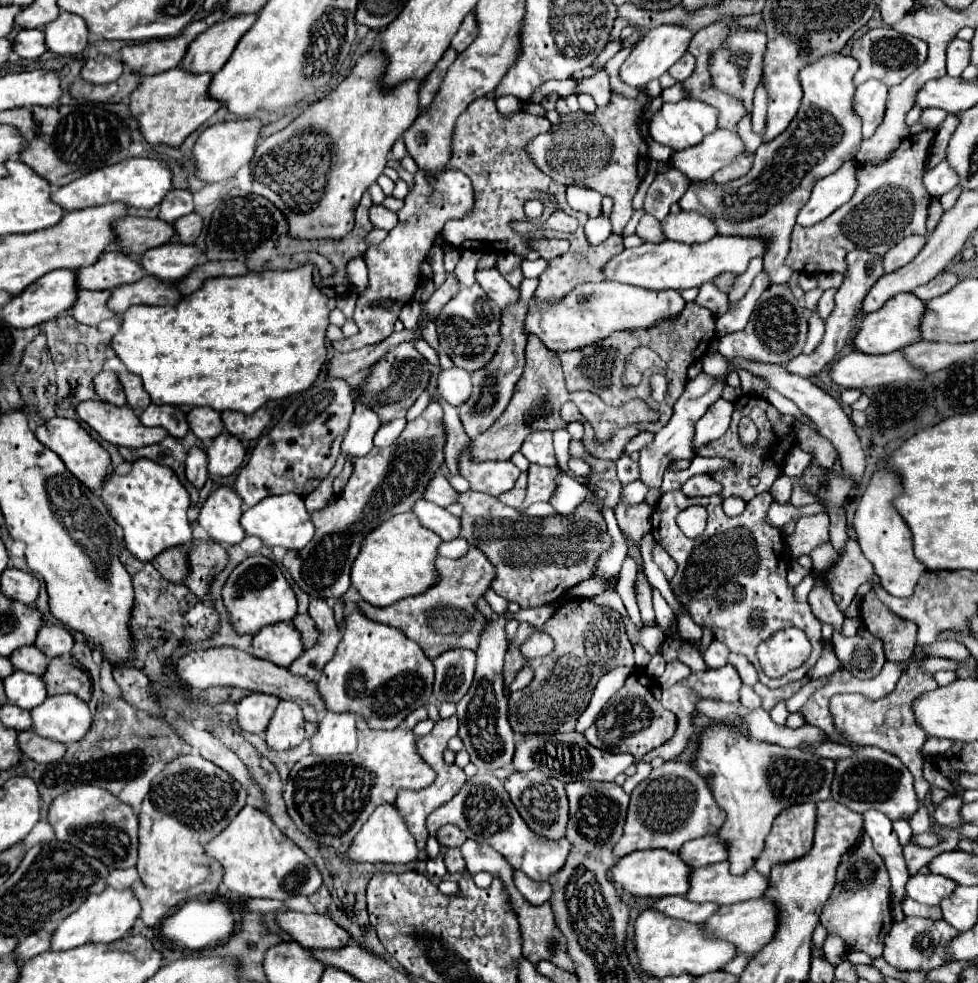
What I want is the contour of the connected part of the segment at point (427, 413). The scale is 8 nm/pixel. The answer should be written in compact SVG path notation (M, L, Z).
M430 403L420 417L410 421L398 441L390 447L374 447L364 457L350 457L354 473L348 479L344 493L334 505L312 513L316 533L312 541L300 551L286 551L284 567L296 585L310 597L340 599L350 587L350 567L358 555L362 539L384 519L412 511L440 463L444 461L444 425L442 407Z

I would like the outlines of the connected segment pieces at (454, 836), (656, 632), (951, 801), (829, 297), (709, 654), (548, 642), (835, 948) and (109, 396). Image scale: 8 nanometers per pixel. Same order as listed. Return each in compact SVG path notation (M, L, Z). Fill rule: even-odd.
M446 825L446 827L442 827L438 831L438 841L442 845L448 845L448 847L460 847L466 841L466 837L464 837L464 833L460 829L456 829L452 825Z
M624 621L624 627L628 631L628 639L632 645L642 645L650 655L662 653L662 645L666 641L666 635L662 633L660 627L636 629L634 623L630 623L630 621Z
M956 795L946 797L946 799L940 803L940 807L934 809L934 819L936 819L936 823L946 825L946 827L958 827L958 825L962 825L960 807L962 807L962 799L960 799L960 797L956 797Z
M826 289L818 301L818 311L820 311L822 319L826 319L834 309L834 293L836 293L836 289Z
M712 641L712 645L704 653L704 661L706 661L708 667L716 669L716 667L724 667L728 663L728 655L730 655L730 651L728 651L728 647L724 643Z
M536 631L536 633L532 633L528 637L528 641L524 645L520 645L520 653L526 655L528 659L534 659L534 657L548 655L552 651L552 647L554 647L552 639L546 633L538 633Z
M828 935L826 941L824 941L824 953L826 953L826 959L832 963L832 965L838 965L844 961L844 943L836 937L836 935Z
M98 373L96 379L94 379L94 391L96 391L96 397L100 401L106 401L106 403L112 403L116 407L122 407L126 405L126 399L124 399L124 391L118 383L118 377L114 373Z

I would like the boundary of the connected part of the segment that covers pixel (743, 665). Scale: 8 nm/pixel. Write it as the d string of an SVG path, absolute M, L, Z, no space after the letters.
M732 653L732 665L738 669L740 679L742 679L742 683L744 683L744 685L754 687L754 685L758 683L756 669L752 667L752 663L748 663L748 659L744 659L744 655L736 655L736 653Z

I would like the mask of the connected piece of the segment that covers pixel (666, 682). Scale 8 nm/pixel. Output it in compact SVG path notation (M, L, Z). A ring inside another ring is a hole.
M670 661L670 663L666 665L664 675L658 679L658 683L660 683L662 689L668 689L668 687L672 687L678 679L688 677L688 675L690 675L690 669L688 669L682 661Z

